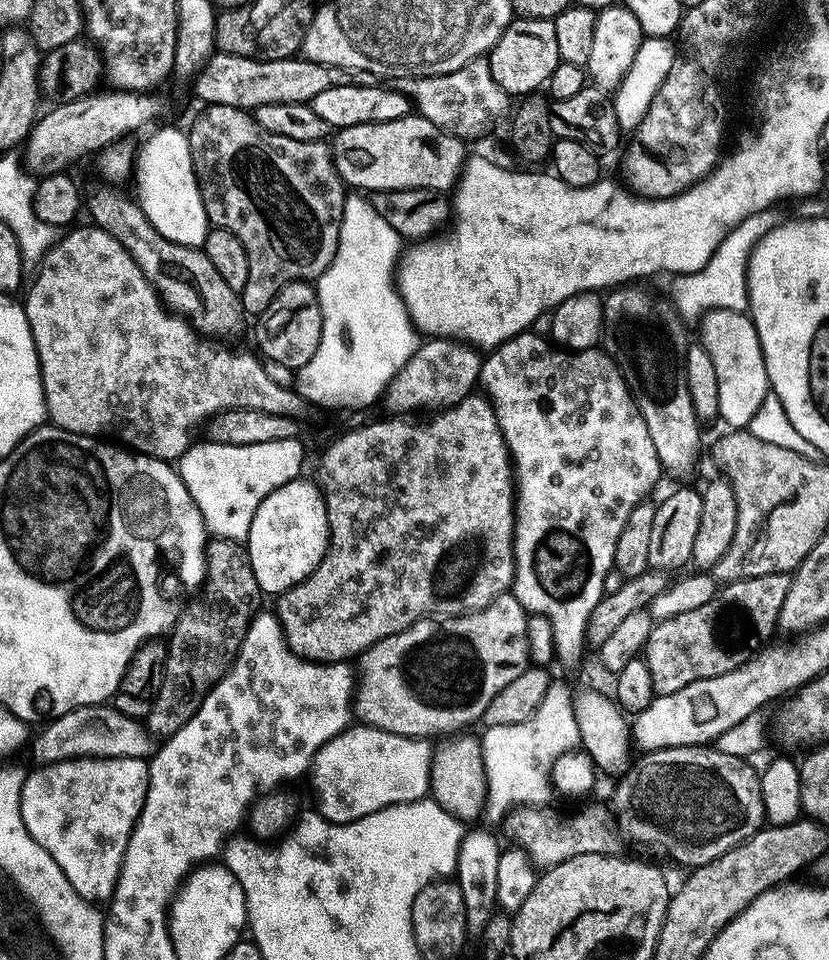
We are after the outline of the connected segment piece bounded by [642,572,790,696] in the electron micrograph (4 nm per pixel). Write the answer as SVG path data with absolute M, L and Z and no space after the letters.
M778 572L734 580L705 605L659 621L653 627L642 653L643 660L648 664L650 682L654 682L657 696L669 696L682 690L682 686L690 686L690 682L698 682L702 678L718 678L718 674L726 674L730 670L741 668L746 661L751 660L773 639L772 631L777 631L789 583L789 577Z

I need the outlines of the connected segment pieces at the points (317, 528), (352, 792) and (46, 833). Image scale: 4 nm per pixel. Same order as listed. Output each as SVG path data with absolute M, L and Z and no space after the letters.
M304 479L291 480L271 492L258 506L254 522L250 522L246 547L261 593L279 594L300 584L328 553L328 507L324 493Z
M349 726L316 751L310 777L320 815L331 824L348 824L391 804L408 804L429 795L433 745L424 738L395 736L381 728Z
M85 756L83 758L58 760L33 767L28 777L23 777L20 795L20 813L26 830L58 862L62 874L66 874L68 885L83 900L111 901L112 891L120 877L120 866L124 862L124 851L128 839L136 829L140 812L132 804L145 804L149 786L149 761L143 757Z

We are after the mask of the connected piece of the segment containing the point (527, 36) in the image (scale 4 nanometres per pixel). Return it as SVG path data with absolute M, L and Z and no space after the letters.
M513 19L492 47L492 51L487 53L486 59L494 82L498 82L498 86L502 86L509 97L523 98L543 89L562 62L552 21Z

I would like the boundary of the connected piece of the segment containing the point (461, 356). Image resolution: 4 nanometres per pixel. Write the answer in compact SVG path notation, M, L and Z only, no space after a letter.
M432 338L424 343L385 388L382 404L392 411L389 413L424 412L427 408L445 410L473 395L475 388L472 387L477 387L480 378L481 353L451 338Z

